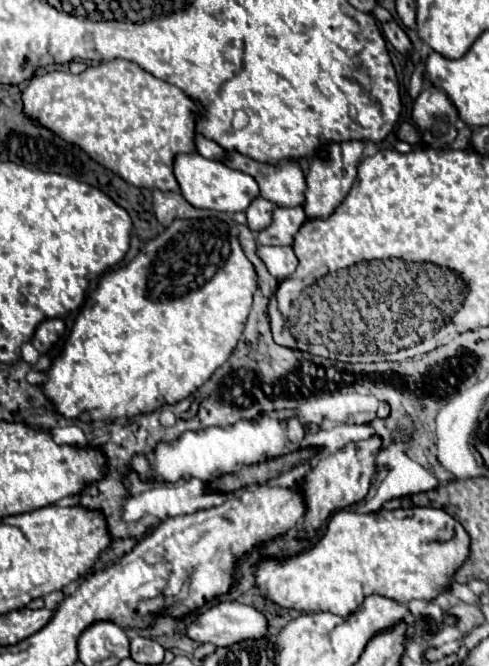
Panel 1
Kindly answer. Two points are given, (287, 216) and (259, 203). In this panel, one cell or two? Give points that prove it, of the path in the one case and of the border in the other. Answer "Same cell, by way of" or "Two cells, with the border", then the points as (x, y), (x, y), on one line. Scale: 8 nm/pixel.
Two cells, with the border (256, 235), (257, 232), (264, 231), (265, 228), (269, 227), (269, 224), (272, 224), (275, 206)

